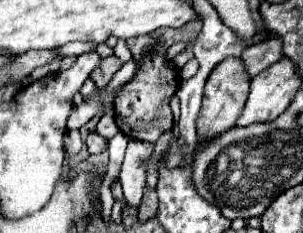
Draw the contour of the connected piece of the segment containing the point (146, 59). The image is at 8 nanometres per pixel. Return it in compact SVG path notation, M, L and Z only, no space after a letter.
M192 21L180 29L158 29L152 33L152 49L148 53L152 55L132 55L138 63L138 71L134 77L122 87L122 91L116 95L114 109L116 109L116 123L120 131L130 139L140 139L154 143L164 131L168 131L174 125L174 117L170 111L170 99L178 89L178 69L170 65L170 61L164 57L170 45L176 41L192 41L202 29L202 21Z

